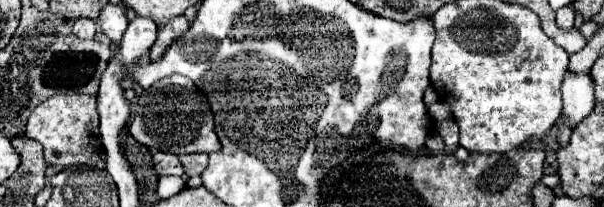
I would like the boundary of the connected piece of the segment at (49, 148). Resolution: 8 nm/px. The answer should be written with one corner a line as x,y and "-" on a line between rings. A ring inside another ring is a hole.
62,94
38,104
28,118
26,136
44,144
44,156
54,166
86,164
96,152
102,152
102,138
98,136
96,96
90,94

